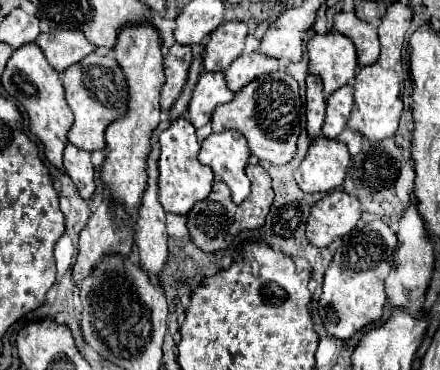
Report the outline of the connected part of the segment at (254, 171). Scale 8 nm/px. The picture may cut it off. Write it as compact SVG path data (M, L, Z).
M247 165L247 177L251 181L251 193L241 203L235 205L231 199L231 191L219 181L213 185L207 199L199 201L187 215L189 219L189 233L193 243L203 251L219 251L227 249L233 237L245 229L259 229L265 223L265 217L269 213L269 207L273 203L273 189L271 189L271 177L263 165Z

